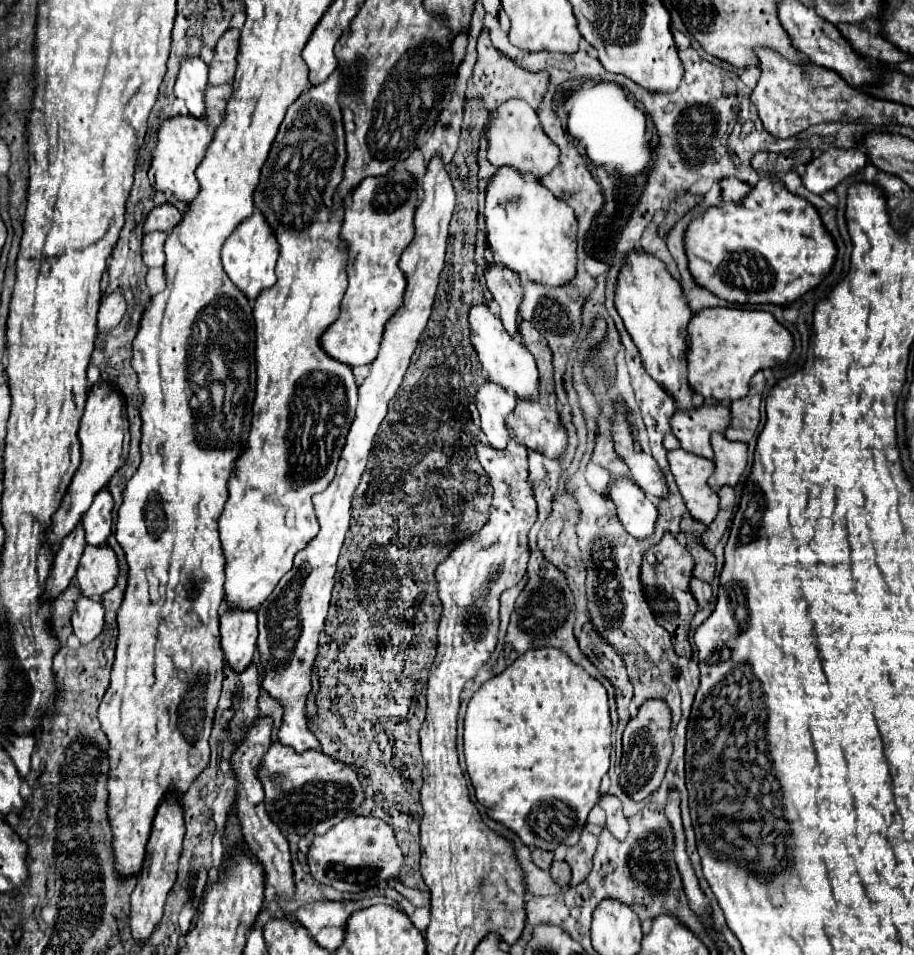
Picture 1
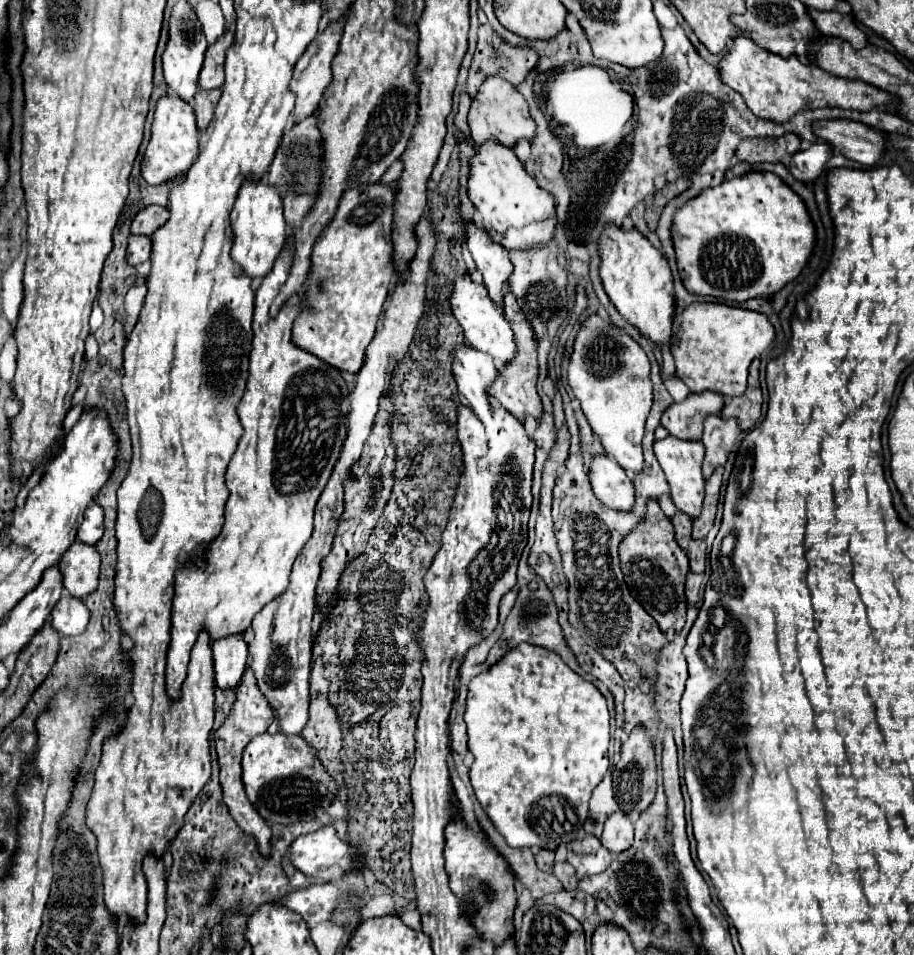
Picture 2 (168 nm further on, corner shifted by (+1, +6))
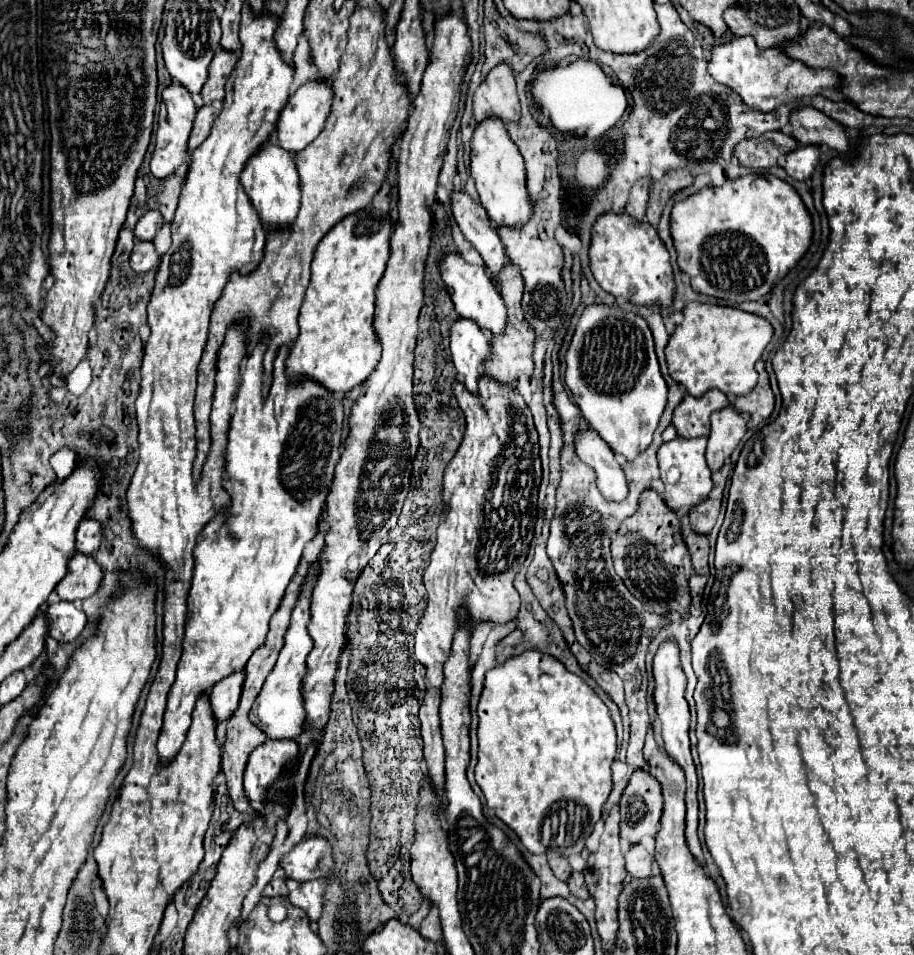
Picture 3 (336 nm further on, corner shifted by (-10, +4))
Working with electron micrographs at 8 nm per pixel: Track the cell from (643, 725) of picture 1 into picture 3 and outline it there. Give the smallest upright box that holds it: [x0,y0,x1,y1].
[621,766,661,844]

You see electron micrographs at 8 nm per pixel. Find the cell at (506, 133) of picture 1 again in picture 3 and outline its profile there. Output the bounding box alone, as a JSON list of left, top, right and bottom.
[473,64,521,124]

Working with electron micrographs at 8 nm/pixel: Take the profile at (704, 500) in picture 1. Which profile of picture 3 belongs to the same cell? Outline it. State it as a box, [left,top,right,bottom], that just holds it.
[657,436,711,512]

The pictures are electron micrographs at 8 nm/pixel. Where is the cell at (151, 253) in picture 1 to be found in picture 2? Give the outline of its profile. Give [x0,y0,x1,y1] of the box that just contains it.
[126,236,150,266]

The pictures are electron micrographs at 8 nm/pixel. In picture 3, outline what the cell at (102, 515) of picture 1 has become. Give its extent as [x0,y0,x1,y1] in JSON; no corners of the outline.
[77,520,101,554]

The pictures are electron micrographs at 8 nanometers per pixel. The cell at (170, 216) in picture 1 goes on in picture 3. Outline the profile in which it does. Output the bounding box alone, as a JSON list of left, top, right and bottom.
[135,210,163,240]

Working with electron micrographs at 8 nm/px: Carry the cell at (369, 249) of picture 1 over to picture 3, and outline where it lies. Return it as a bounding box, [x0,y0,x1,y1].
[287,208,393,392]

